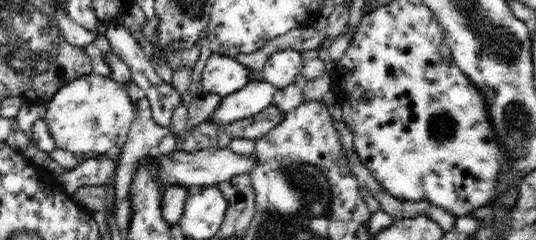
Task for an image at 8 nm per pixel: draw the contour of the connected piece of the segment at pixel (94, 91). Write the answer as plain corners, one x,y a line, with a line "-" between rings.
94,72
68,81
45,103
44,121
56,148
74,154
106,154
113,147
122,148
137,113
137,107
124,85

